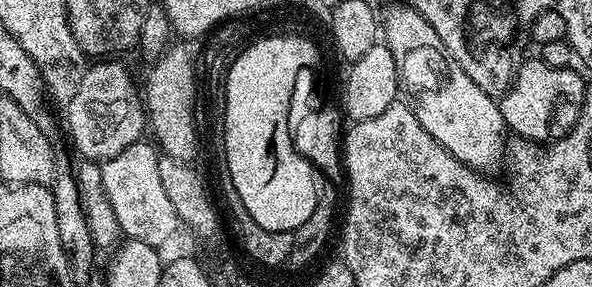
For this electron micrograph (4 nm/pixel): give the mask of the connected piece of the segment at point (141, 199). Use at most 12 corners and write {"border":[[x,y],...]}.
{"border":[[139,140],[101,165],[125,239],[163,247],[181,220]]}

